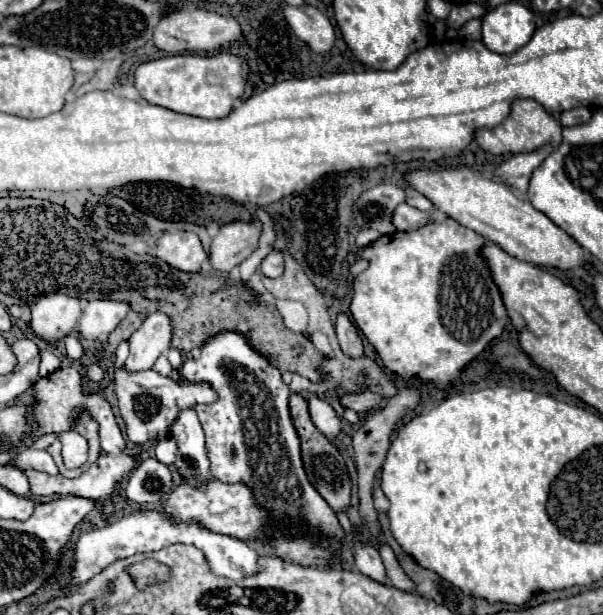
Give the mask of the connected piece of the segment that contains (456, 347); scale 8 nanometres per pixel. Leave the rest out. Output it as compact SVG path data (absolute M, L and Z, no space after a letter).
M454 219L432 221L420 231L384 235L362 251L370 259L370 267L354 279L354 297L350 313L356 327L374 345L384 365L404 379L418 377L446 387L460 377L460 371L476 359L494 339L498 339L508 323L508 313L502 303L498 285L492 279L490 267L482 257L486 239L472 229L460 227Z

